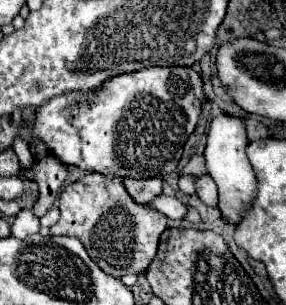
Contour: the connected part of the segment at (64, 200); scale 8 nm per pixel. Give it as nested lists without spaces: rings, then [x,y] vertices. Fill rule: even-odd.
[[[86,173],[82,179],[68,185],[60,193],[58,207],[60,219],[50,233],[80,239],[92,261],[112,277],[144,273],[156,257],[160,235],[168,229],[166,215],[150,205],[136,203],[126,193],[120,177],[106,177],[102,173]]]

